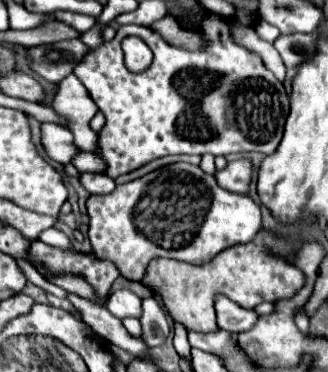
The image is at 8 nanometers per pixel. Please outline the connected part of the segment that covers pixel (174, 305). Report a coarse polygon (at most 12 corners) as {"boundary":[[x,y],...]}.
{"boundary":[[258,240],[202,266],[150,262],[152,286],[188,330],[216,332],[214,298],[242,308],[290,298],[296,266]]}

